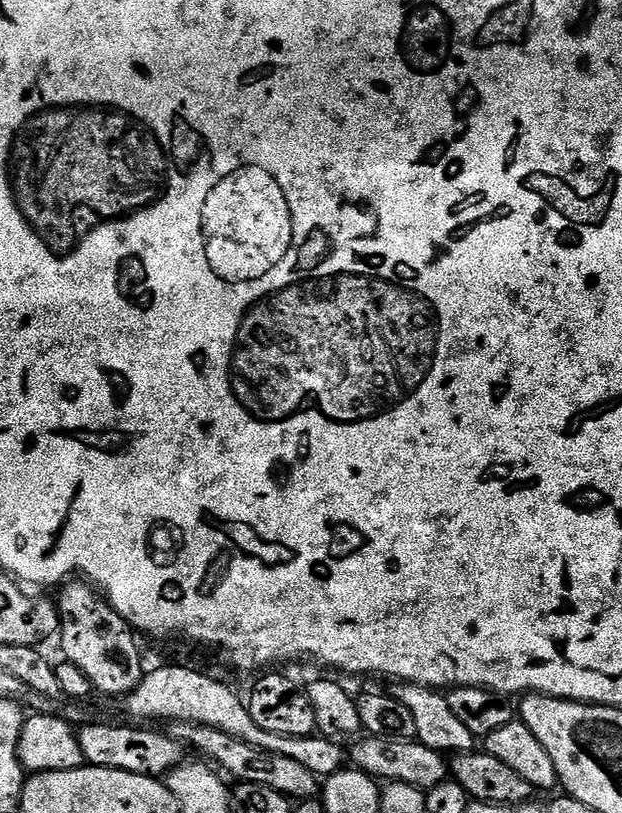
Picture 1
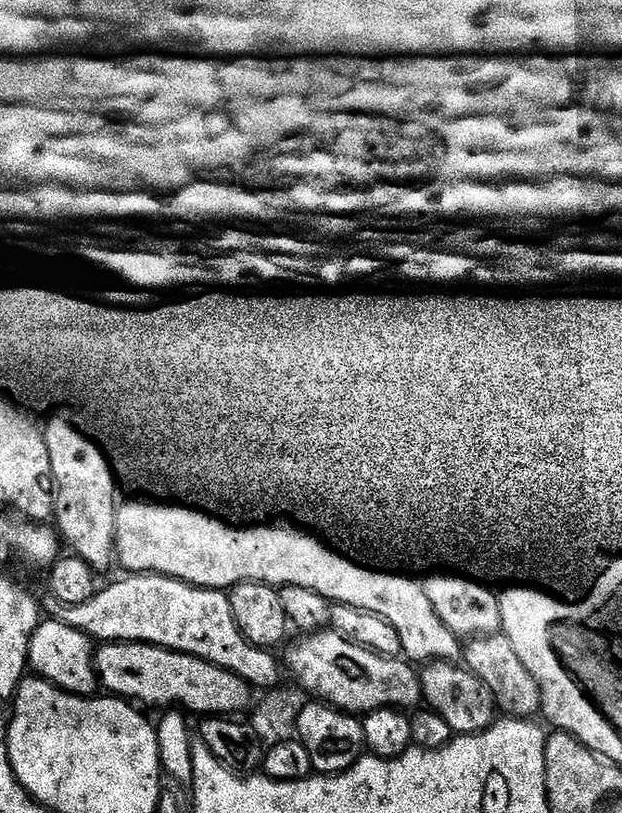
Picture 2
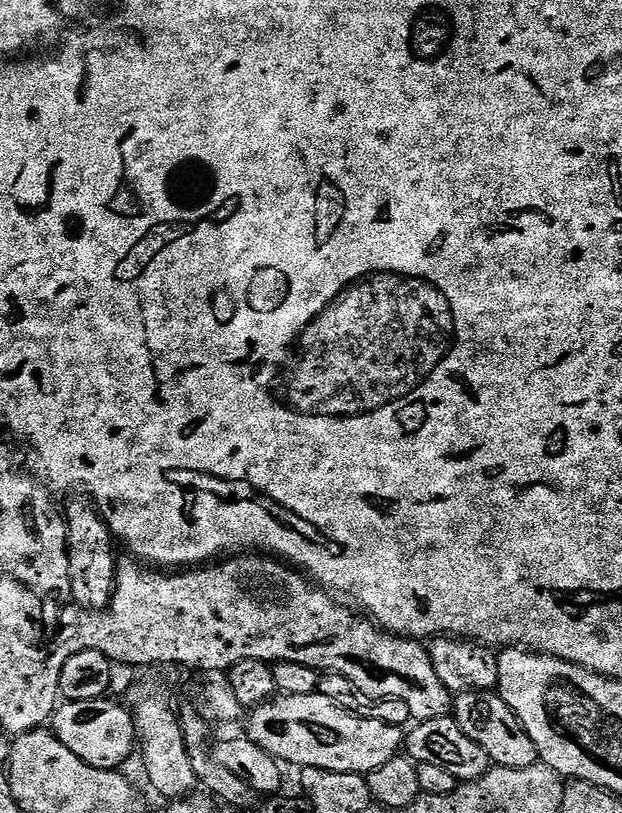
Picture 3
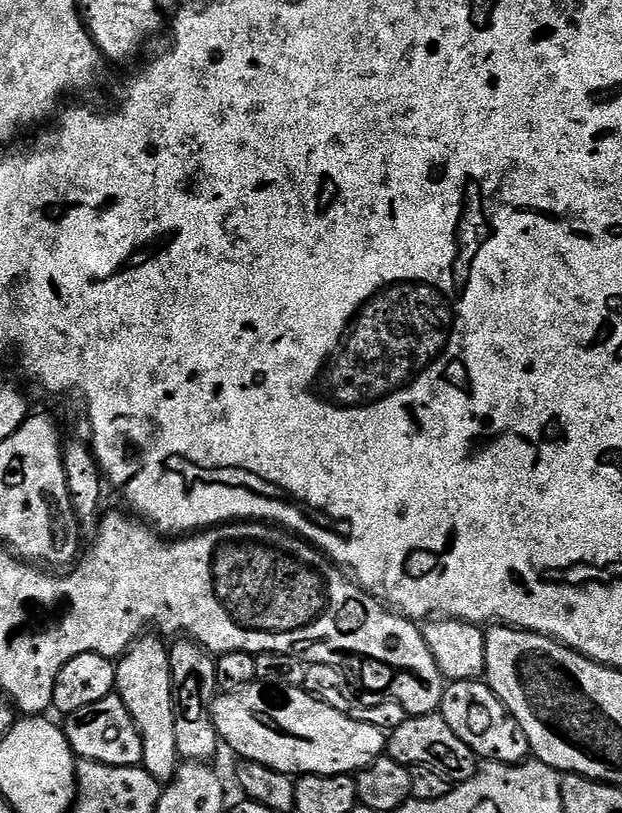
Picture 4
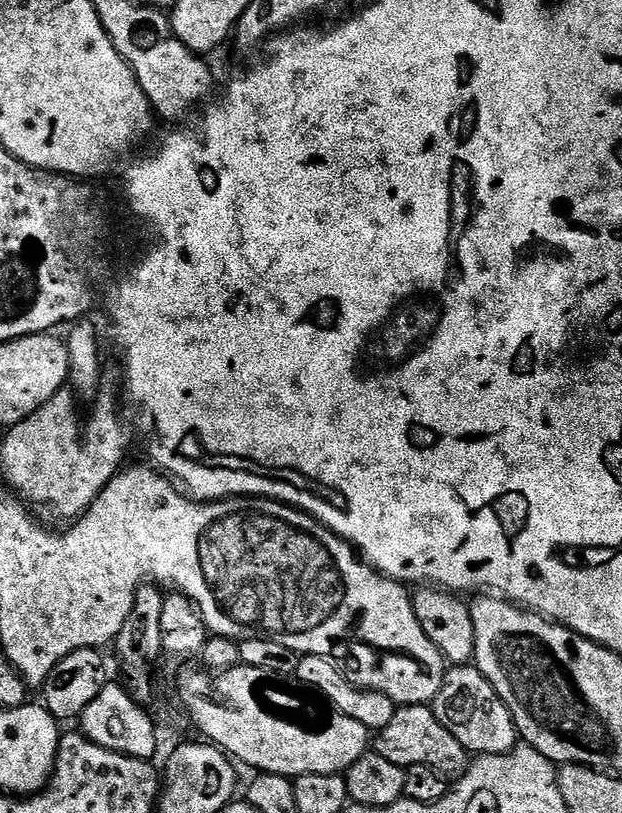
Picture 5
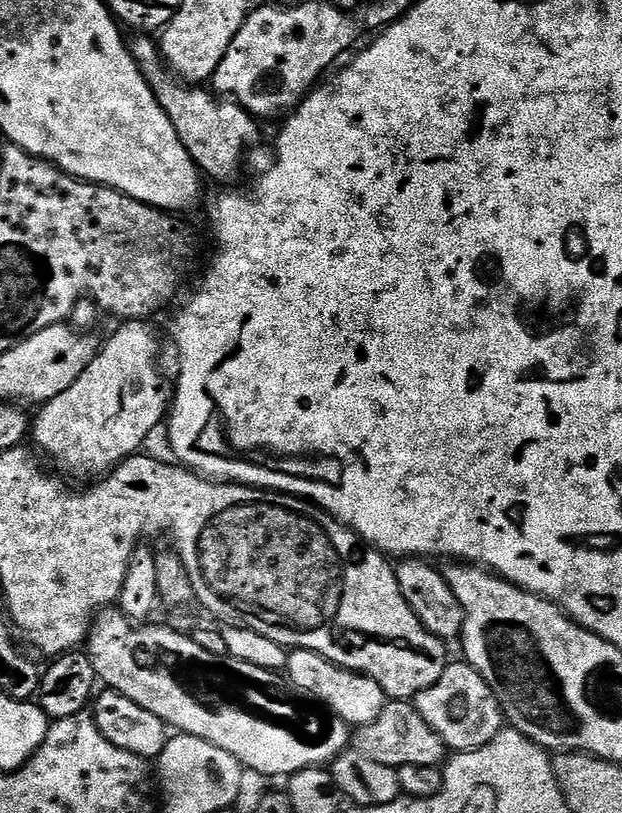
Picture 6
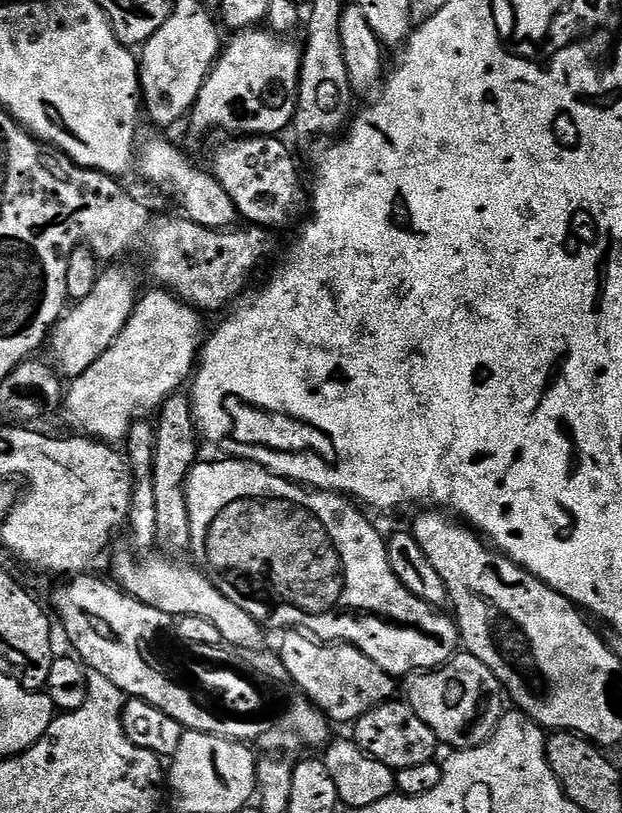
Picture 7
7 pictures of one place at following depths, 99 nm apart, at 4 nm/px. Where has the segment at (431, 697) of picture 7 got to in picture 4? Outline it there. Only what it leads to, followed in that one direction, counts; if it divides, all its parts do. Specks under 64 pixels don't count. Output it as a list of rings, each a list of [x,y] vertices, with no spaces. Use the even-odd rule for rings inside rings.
[[[453,679],[444,689],[438,712],[446,718],[450,730],[454,730],[454,734],[458,734],[458,738],[462,738],[481,761],[522,764],[529,759],[528,739],[522,726],[518,726],[487,683],[479,679]]]

